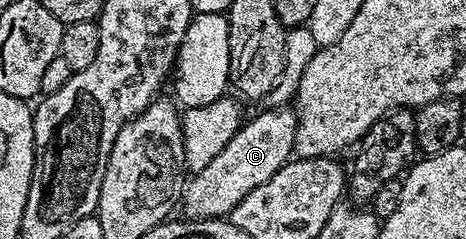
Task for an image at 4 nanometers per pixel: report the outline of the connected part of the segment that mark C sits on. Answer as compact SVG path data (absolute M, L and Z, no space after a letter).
M276 105L245 122L239 133L210 161L187 180L182 196L183 214L190 219L218 219L231 216L232 210L258 185L270 181L278 169L293 158L296 145L296 113L291 106Z

